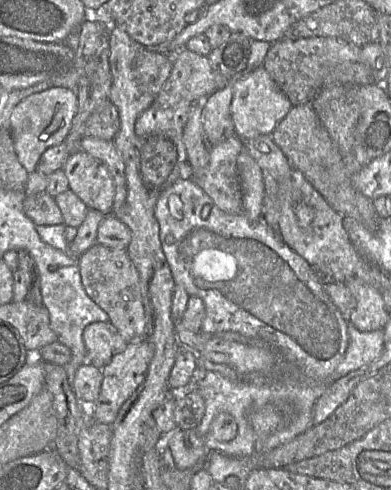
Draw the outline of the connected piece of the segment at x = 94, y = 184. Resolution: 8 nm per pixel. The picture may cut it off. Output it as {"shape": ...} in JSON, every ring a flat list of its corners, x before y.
{"shape":[[79,149,70,154,63,171,68,179,69,189,88,209,96,209,104,215,111,214,115,185,101,161]]}

